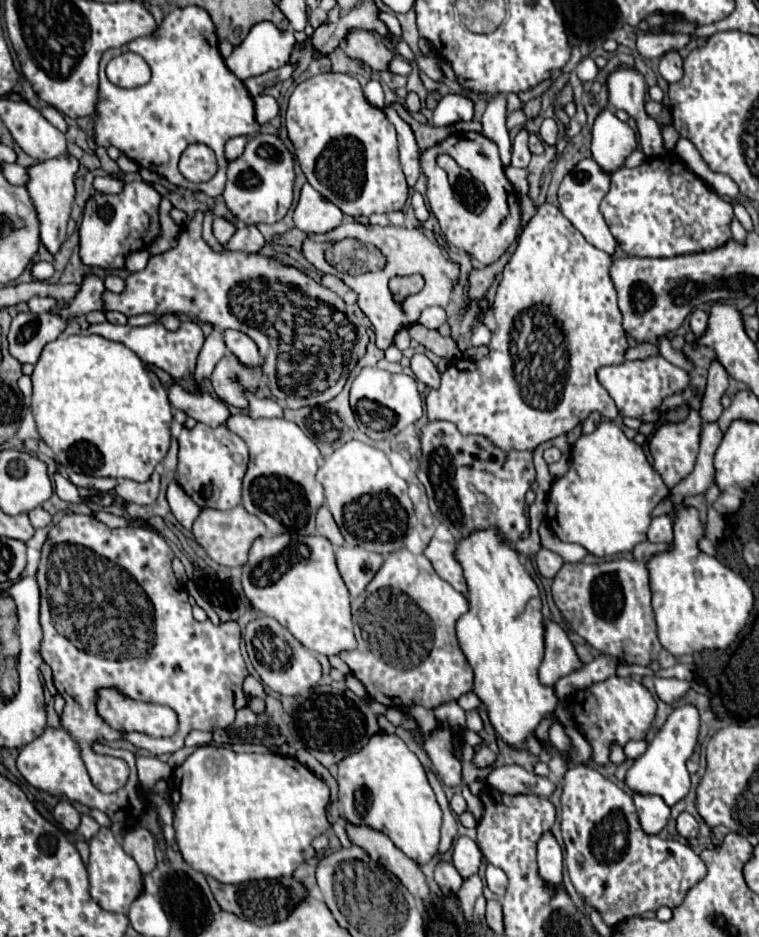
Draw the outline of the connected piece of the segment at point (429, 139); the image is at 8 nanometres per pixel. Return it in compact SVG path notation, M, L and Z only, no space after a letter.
M397 107L397 113L401 115L401 119L411 127L415 139L417 139L417 145L419 145L419 151L427 151L429 147L441 143L443 139L447 139L455 129L453 127L429 127L429 125L423 125L419 121L415 121L407 109L403 107Z

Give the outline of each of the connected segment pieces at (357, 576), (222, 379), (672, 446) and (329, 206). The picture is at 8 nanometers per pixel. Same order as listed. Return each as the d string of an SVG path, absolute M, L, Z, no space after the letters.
M337 547L335 551L337 557L337 567L339 573L351 593L351 597L357 597L359 593L365 591L367 583L375 577L375 573L379 571L383 557L373 553L373 551L365 551L361 547Z
M227 353L217 365L213 375L209 377L213 383L213 389L219 397L219 401L233 405L241 411L249 407L249 401L245 399L243 391L255 393L263 381L263 371L259 367L245 367L233 353Z
M691 409L687 421L665 423L649 439L649 449L653 455L653 467L659 471L667 487L675 487L683 477L687 477L695 467L695 457L699 451L699 433L701 433L701 415Z
M309 183L301 189L301 199L293 211L295 227L305 233L323 235L341 225L343 213L337 205L327 201L321 193L317 193Z

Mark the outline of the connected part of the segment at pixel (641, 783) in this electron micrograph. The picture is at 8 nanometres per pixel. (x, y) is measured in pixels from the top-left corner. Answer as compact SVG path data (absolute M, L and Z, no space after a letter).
M683 705L679 709L673 709L661 731L649 743L647 751L639 759L635 759L633 767L627 771L625 785L629 787L629 791L641 795L659 795L669 807L681 801L691 787L691 779L685 763L697 745L697 735L699 735L697 709L693 705Z

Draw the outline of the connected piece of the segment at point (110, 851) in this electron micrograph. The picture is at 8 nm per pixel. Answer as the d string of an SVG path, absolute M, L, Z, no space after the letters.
M101 827L101 831L93 839L89 839L89 847L91 857L87 863L87 871L91 881L91 897L106 911L127 913L133 899L137 899L137 895L143 891L143 875L135 859L123 851L121 843L107 827Z

